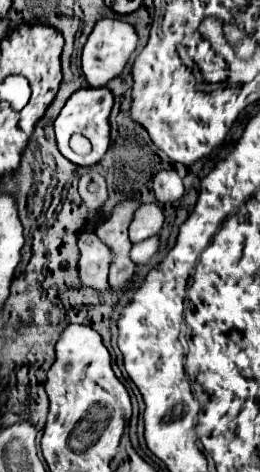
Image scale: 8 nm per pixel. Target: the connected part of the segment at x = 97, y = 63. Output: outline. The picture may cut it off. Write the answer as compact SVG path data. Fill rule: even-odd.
M108 17L100 19L94 25L82 51L82 71L90 87L104 87L110 79L118 77L124 71L130 55L136 51L136 45L138 45L138 35L130 23L122 19L108 19Z

